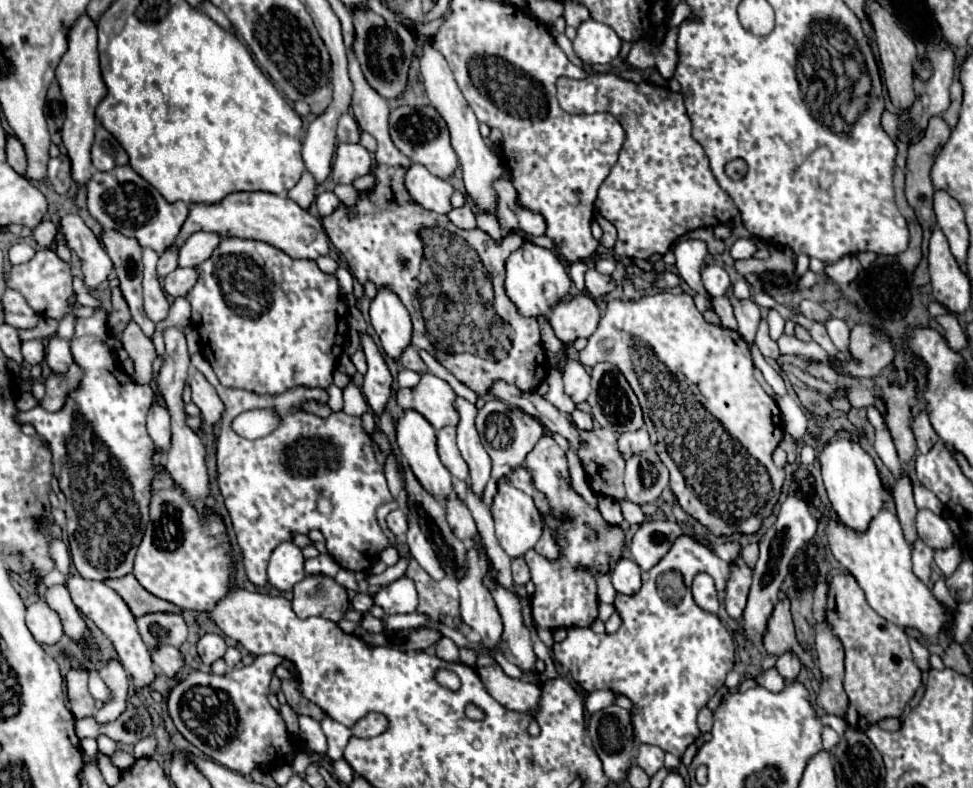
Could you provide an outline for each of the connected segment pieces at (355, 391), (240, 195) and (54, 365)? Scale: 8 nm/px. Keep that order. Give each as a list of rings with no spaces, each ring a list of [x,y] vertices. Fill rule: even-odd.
[[[352,380],[342,390],[342,398],[344,398],[344,412],[350,416],[362,416],[368,410],[364,394],[360,392],[360,388]]]
[[[232,192],[218,204],[190,204],[188,218],[170,248],[160,254],[158,260],[158,276],[164,278],[178,266],[178,250],[180,246],[200,230],[218,232],[222,236],[238,236],[238,238],[252,238],[268,242],[280,250],[284,250],[292,258],[310,258],[318,260],[320,256],[328,254],[328,236],[322,228],[320,218],[312,216],[308,210],[302,210],[294,200],[288,196],[272,194],[272,192]]]
[[[54,336],[48,344],[48,350],[46,350],[46,364],[48,368],[54,372],[54,374],[60,374],[64,376],[68,366],[72,364],[72,352],[70,352],[70,344],[58,336]]]

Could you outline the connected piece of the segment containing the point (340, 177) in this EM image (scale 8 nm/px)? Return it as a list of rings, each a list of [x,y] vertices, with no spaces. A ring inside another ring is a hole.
[[[340,144],[332,164],[332,178],[336,184],[352,184],[354,178],[372,170],[372,158],[360,144]]]

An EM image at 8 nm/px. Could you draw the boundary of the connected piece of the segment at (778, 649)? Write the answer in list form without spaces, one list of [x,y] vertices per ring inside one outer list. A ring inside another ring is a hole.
[[[780,592],[780,602],[776,604],[770,620],[768,620],[768,630],[764,636],[764,648],[770,654],[784,654],[788,650],[796,652],[802,660],[802,664],[810,670],[816,670],[814,660],[810,658],[808,652],[802,650],[802,646],[796,640],[796,632],[794,632],[794,624],[792,624],[792,614],[790,614],[790,600],[786,598],[784,592]]]

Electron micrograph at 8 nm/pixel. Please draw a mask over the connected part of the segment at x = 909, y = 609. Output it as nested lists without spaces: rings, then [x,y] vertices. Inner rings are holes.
[[[880,510],[878,516],[870,522],[868,530],[862,534],[846,528],[840,520],[832,520],[828,522],[826,536],[834,558],[844,568],[850,570],[858,586],[864,590],[868,604],[882,618],[890,620],[892,624],[898,624],[900,628],[918,630],[928,644],[938,642],[940,632],[950,626],[954,614],[934,598],[928,584],[924,584],[922,580],[918,580],[918,576],[914,576],[910,546],[906,544],[900,522],[892,512]]]

